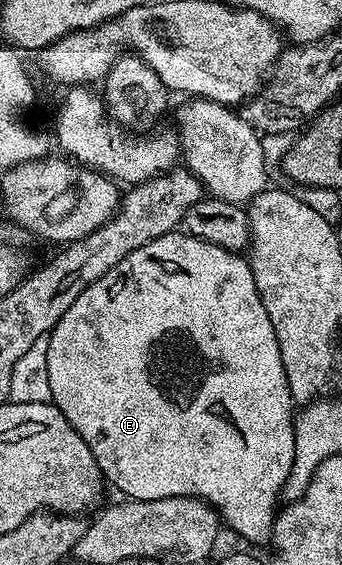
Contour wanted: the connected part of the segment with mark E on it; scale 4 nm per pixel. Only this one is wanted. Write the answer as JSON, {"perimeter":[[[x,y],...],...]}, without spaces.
{"perimeter":[[[183,230],[167,232],[162,238],[154,238],[154,242],[146,242],[146,246],[142,246],[126,258],[122,258],[122,262],[118,262],[118,266],[106,270],[106,274],[102,274],[102,278],[98,278],[98,282],[86,286],[86,290],[82,290],[82,294],[78,294],[78,298],[74,298],[74,306],[70,306],[70,310],[66,310],[66,314],[62,314],[62,318],[46,337],[48,341],[46,374],[50,374],[51,403],[55,404],[58,410],[62,410],[66,422],[70,422],[70,426],[74,426],[74,430],[78,430],[78,434],[82,434],[82,442],[86,442],[86,446],[90,446],[90,450],[98,462],[101,477],[111,487],[113,484],[121,492],[119,494],[121,497],[129,500],[157,500],[158,498],[174,498],[175,496],[197,496],[198,499],[212,505],[219,512],[221,521],[227,527],[229,524],[242,539],[249,540],[252,544],[267,545],[272,539],[272,526],[274,513],[278,508],[276,500],[278,501],[280,496],[280,487],[286,482],[286,474],[290,474],[290,466],[294,466],[294,430],[296,429],[294,411],[292,412],[294,401],[290,394],[290,382],[286,382],[286,370],[282,366],[282,350],[278,350],[278,338],[274,334],[274,326],[270,326],[270,314],[266,314],[266,306],[262,306],[262,298],[258,294],[258,286],[254,282],[252,265],[245,257],[244,260],[242,257],[243,255],[227,252],[222,246],[214,246],[210,242],[199,240],[197,236],[190,236]]]}

